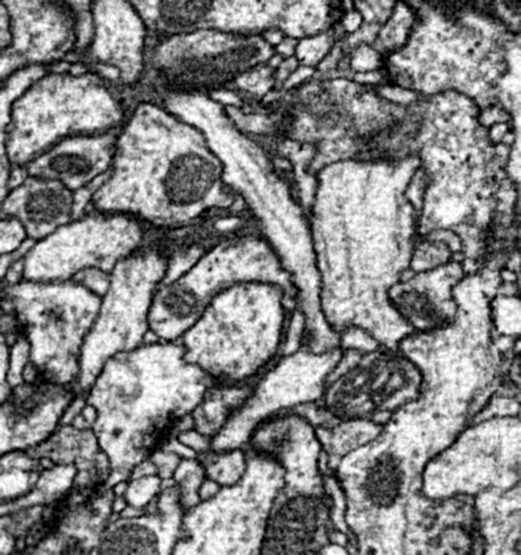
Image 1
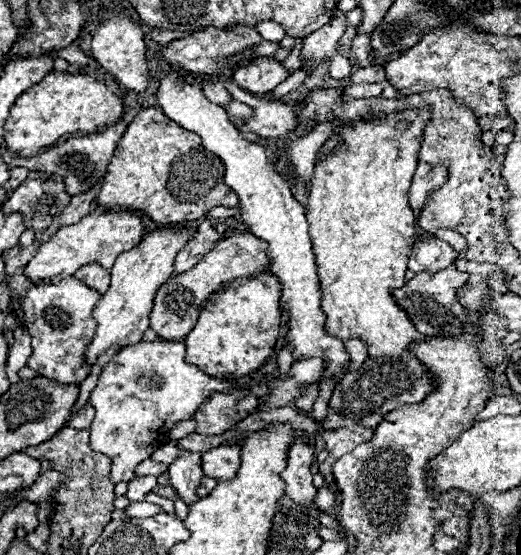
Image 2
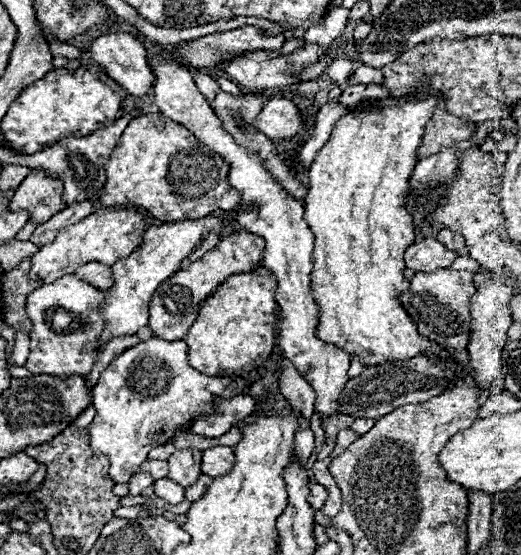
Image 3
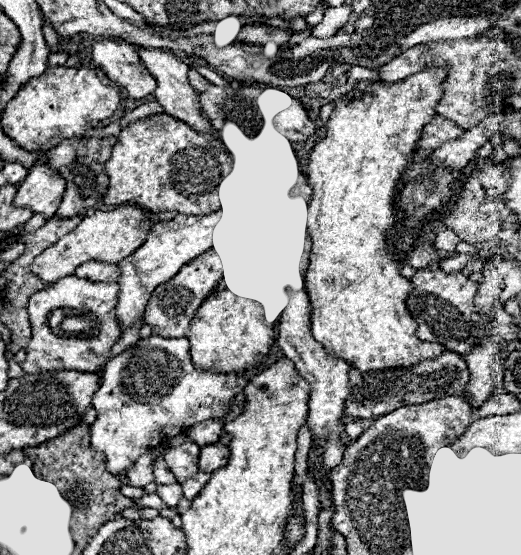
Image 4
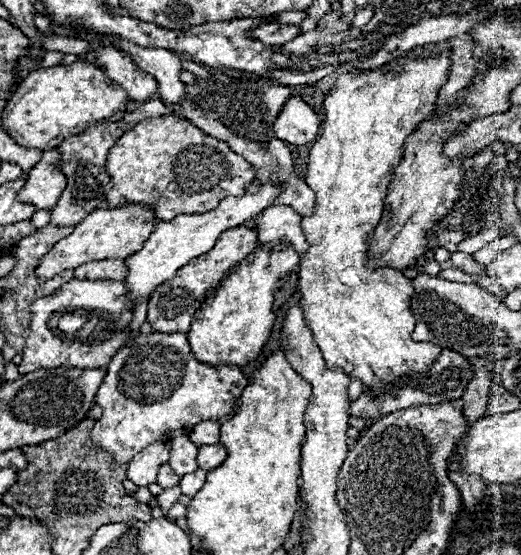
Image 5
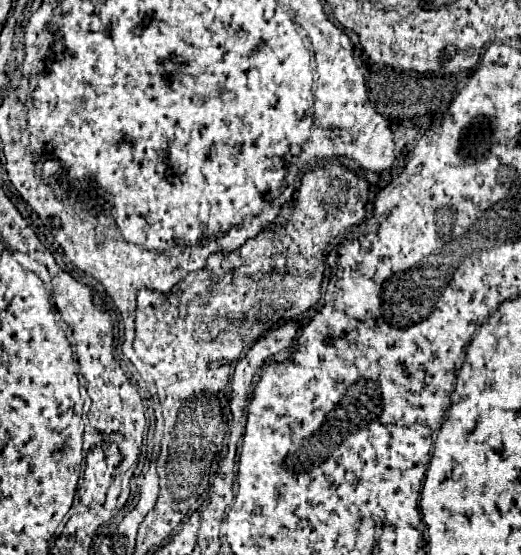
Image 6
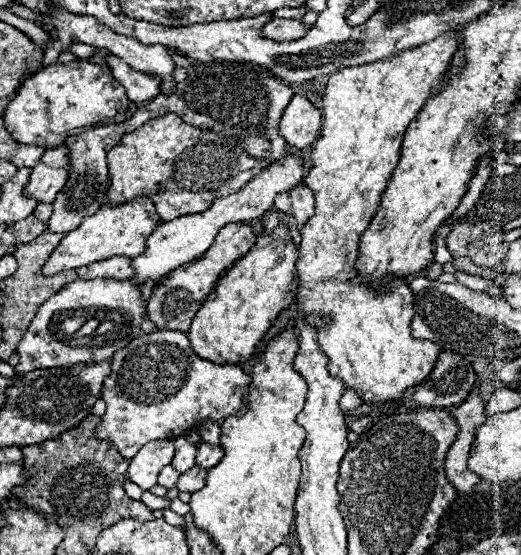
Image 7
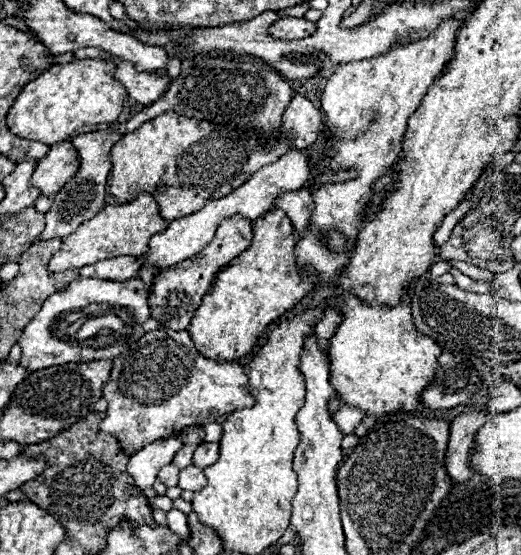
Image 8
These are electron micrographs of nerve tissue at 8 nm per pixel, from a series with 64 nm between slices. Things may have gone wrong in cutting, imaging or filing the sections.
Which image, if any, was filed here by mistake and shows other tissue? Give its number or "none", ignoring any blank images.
6

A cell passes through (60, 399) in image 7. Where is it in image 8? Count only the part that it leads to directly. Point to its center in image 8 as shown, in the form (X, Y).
(50, 400)

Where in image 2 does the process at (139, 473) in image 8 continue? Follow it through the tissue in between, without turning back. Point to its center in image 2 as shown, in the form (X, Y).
(137, 489)

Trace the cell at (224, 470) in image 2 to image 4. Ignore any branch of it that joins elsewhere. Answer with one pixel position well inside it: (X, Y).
(213, 457)

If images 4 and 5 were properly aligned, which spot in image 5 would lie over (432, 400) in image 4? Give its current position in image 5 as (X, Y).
(432, 400)

